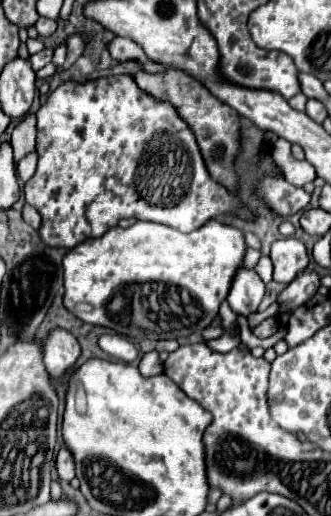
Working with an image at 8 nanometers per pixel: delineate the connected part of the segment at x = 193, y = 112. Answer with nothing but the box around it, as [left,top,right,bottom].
[134,70,238,190]

